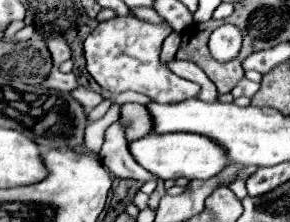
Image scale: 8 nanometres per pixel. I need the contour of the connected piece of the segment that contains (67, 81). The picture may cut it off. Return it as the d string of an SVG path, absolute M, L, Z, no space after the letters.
M53 68L49 78L43 82L43 86L53 88L53 90L61 90L61 92L71 92L71 90L79 88L79 82L77 82L77 76L73 72L63 74L59 68Z

